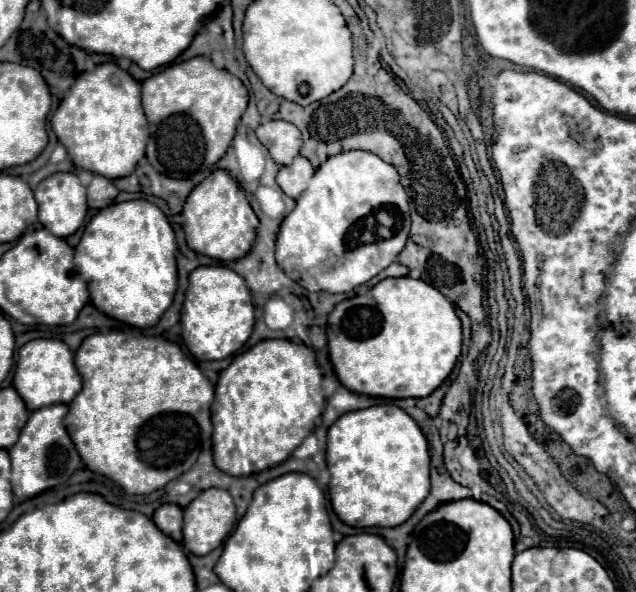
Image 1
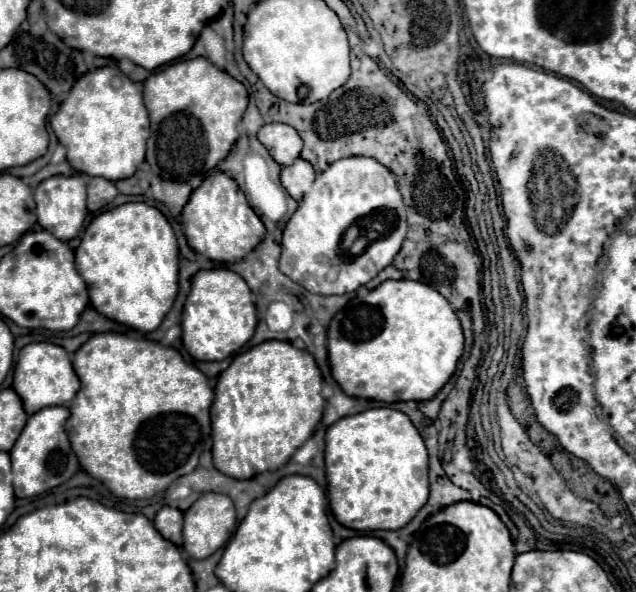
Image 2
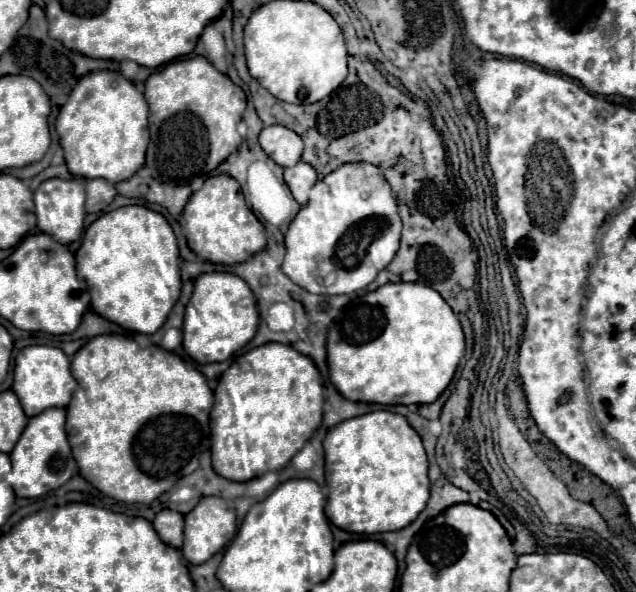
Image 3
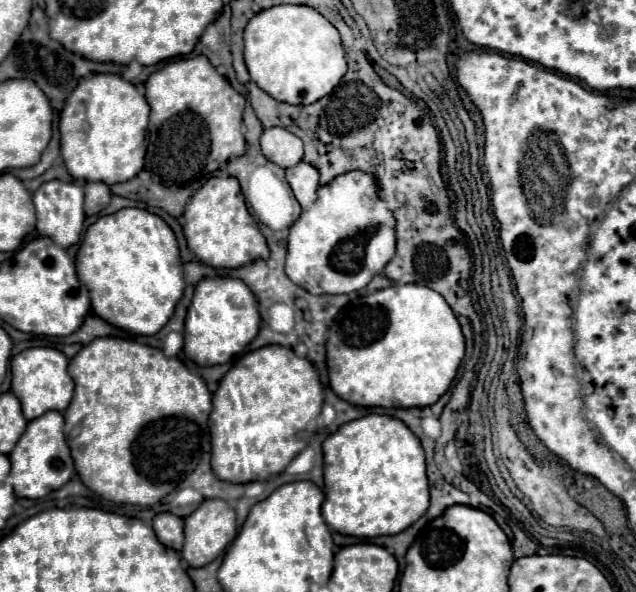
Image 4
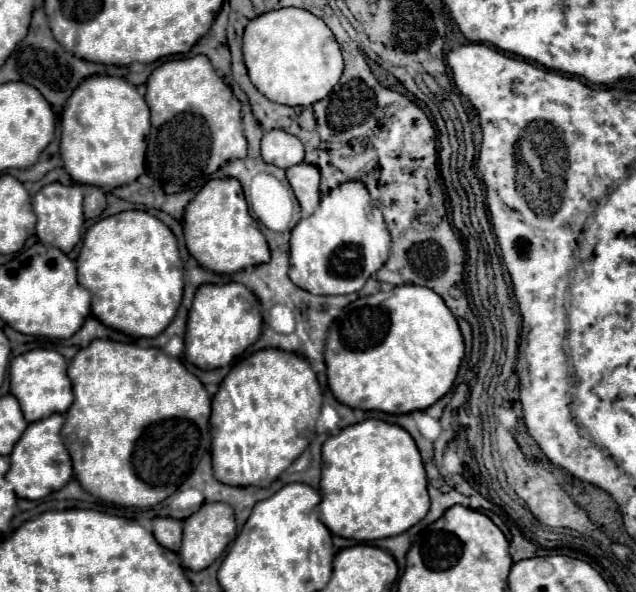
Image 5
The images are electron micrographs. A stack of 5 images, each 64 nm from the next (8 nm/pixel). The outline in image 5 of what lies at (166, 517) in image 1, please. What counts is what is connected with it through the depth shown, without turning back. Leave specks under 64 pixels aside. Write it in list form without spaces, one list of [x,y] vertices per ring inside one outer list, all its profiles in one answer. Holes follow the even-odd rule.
[[[154,518],[152,520],[152,532],[154,538],[160,542],[160,546],[178,552],[182,542],[182,522],[172,518]]]

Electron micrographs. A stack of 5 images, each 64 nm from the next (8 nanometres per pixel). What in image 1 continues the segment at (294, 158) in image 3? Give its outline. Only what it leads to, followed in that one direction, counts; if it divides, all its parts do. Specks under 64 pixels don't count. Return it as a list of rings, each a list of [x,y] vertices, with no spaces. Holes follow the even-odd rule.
[[[270,120],[260,124],[256,136],[268,148],[272,160],[280,166],[290,164],[302,148],[300,130],[294,124],[284,120]]]

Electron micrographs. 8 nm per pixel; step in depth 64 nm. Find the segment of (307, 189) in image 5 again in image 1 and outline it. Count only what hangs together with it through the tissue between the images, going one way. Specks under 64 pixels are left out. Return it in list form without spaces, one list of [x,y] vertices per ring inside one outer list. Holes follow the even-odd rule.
[[[296,156],[290,166],[282,166],[278,172],[278,186],[292,198],[298,198],[306,188],[314,174],[312,164],[304,156]]]

